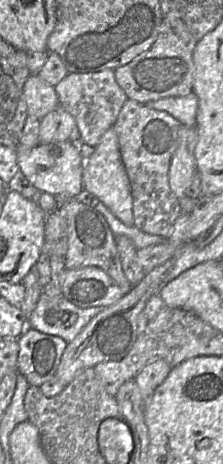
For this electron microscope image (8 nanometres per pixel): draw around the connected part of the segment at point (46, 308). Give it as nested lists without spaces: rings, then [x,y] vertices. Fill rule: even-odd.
[[[63,294],[59,299],[41,295],[28,320],[28,327],[45,334],[59,336],[69,343],[103,309],[104,307],[80,308]],[[65,313],[74,313],[77,315],[77,321],[68,326],[63,325],[61,321]]]

